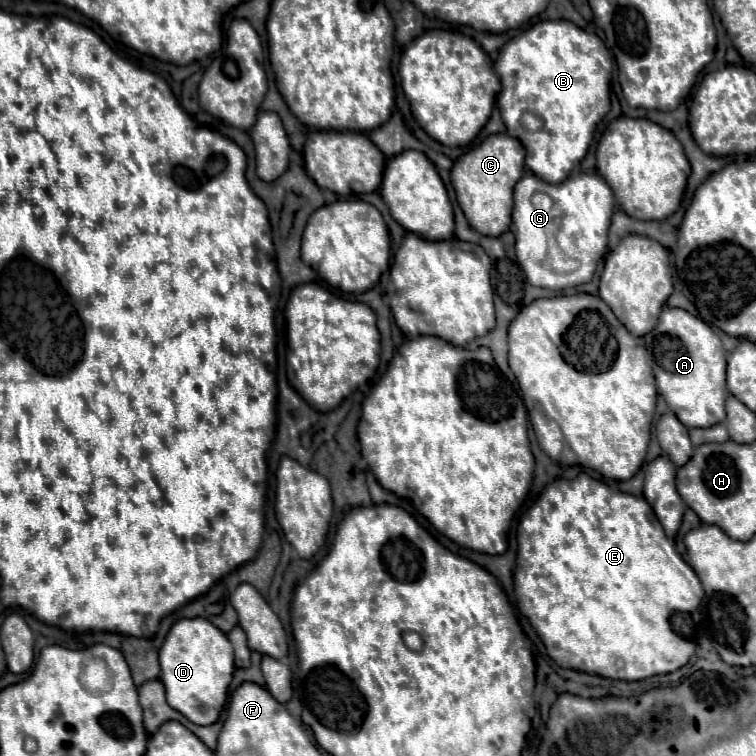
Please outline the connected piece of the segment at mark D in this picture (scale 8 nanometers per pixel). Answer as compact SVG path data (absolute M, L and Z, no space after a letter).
M179 619L159 649L159 663L159 679L167 689L167 703L195 725L215 723L227 701L227 687L235 671L233 649L227 635L207 619Z

